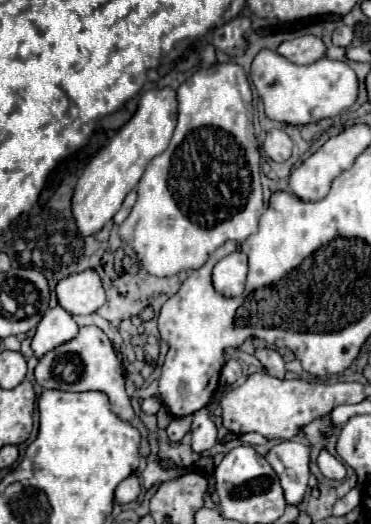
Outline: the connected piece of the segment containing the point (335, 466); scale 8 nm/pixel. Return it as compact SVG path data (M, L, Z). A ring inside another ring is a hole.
M321 452L317 462L319 462L319 468L321 468L323 476L345 476L345 466L335 456L331 456L327 452Z

